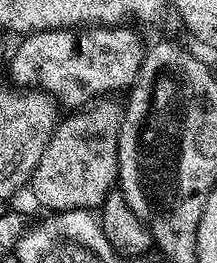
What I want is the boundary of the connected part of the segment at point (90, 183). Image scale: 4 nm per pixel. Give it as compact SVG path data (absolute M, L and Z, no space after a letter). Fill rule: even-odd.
M107 95L100 96L90 103L76 108L62 118L56 125L49 139L49 147L45 147L45 155L41 155L41 163L37 163L35 174L31 176L29 190L43 211L62 211L65 209L98 210L117 185L119 176L119 127L121 124L121 105Z

